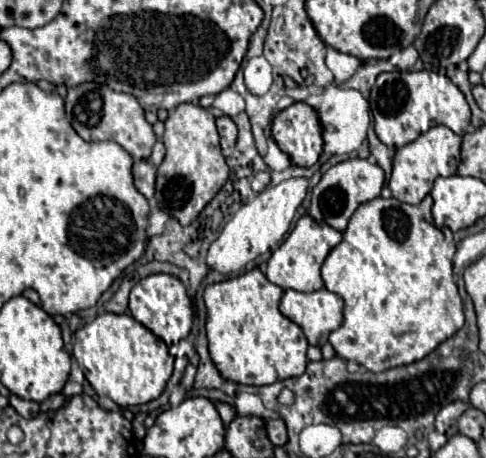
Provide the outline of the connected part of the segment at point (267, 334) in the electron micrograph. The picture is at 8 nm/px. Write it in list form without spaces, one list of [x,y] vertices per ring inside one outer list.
[[[260,269],[208,285],[204,291],[206,335],[210,357],[218,373],[232,383],[268,385],[298,377],[308,365],[308,341],[302,329],[278,311],[282,289],[266,279]]]

